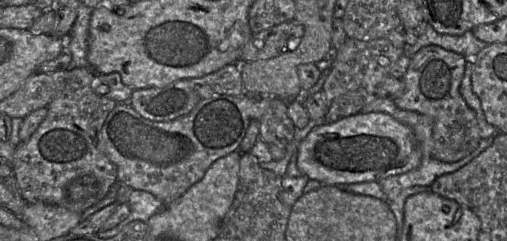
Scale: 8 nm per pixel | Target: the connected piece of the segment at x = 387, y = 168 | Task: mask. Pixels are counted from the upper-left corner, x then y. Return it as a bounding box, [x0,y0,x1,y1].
[297,112,421,185]

